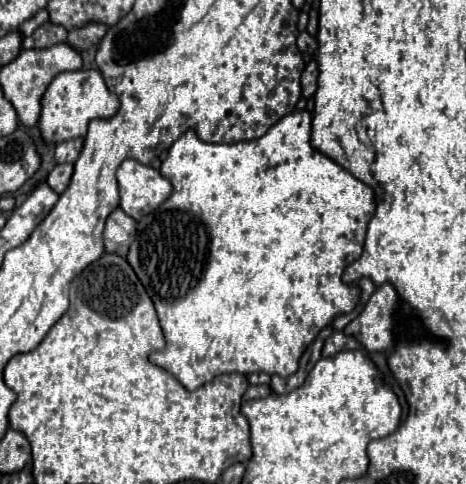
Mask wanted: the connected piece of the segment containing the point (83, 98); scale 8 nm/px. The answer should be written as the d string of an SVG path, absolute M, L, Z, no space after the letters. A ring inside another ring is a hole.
M77 70L77 72L63 72L53 78L47 92L41 100L41 118L39 128L43 140L47 142L63 142L71 138L79 138L87 134L87 126L95 118L111 118L119 110L119 98L109 92L105 80L99 70Z

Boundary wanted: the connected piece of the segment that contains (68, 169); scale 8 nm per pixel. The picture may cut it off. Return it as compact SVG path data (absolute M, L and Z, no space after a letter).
M57 164L53 170L51 170L51 174L49 174L49 178L47 178L47 184L57 192L57 194L61 194L67 186L69 186L69 180L71 180L71 176L73 176L73 164Z

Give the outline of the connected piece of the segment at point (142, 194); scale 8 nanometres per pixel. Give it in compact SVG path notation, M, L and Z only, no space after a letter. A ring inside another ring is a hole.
M125 160L119 166L117 184L121 196L119 206L135 220L153 212L173 190L171 182L161 176L159 170L139 164L137 160Z

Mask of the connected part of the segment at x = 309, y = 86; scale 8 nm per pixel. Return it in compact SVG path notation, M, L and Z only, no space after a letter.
M309 62L301 74L301 92L305 98L311 98L317 90L317 76L319 76L319 70L317 70L317 62Z

